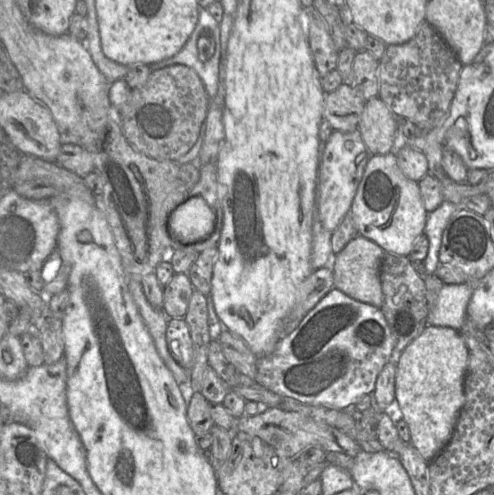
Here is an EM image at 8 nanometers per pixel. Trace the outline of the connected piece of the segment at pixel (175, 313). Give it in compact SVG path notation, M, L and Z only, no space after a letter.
M174 273L163 290L162 310L167 318L184 318L194 291L189 276L184 273Z

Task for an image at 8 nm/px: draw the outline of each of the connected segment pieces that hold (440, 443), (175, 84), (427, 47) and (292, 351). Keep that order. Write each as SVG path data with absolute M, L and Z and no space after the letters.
M427 325L398 357L395 399L410 430L410 444L429 463L444 449L454 433L465 401L464 378L469 354L459 331Z
M174 64L152 71L142 87L132 89L127 103L119 111L119 119L127 140L135 149L157 160L177 161L196 143L209 105L210 98L199 75L191 67Z
M424 21L412 39L388 45L379 59L378 96L397 118L407 118L433 129L448 114L462 67L453 49L432 25Z
M333 288L328 292L317 304L313 307L297 324L297 326L288 334L284 335L277 343L274 351L266 356L258 357L257 373L255 382L263 387L279 394L283 398L293 398L299 402L323 406L331 409L350 409L363 396L371 394L374 391L377 377L385 364L393 357L394 339L390 328L386 322L383 312L380 307L376 307L364 302L360 302L346 295L337 288Z

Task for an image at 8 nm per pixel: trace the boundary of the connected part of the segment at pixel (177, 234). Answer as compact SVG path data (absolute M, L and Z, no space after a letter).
M193 197L179 205L169 216L168 231L180 243L198 241L212 233L216 215L202 197Z

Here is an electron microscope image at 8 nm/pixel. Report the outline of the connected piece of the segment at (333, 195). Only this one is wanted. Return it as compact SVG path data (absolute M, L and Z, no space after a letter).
M357 129L350 132L334 130L327 140L324 153L319 160L312 218L314 220L314 214L317 214L324 228L331 233L350 212L352 201L371 155Z

